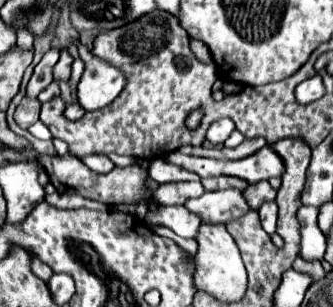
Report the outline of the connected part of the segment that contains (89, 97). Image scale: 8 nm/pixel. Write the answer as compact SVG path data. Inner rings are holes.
M76 41L75 45L86 65L78 83L78 103L86 111L102 109L120 95L126 75L118 67L112 67L112 63L92 55L80 42Z

